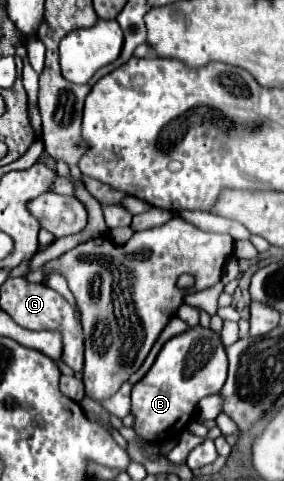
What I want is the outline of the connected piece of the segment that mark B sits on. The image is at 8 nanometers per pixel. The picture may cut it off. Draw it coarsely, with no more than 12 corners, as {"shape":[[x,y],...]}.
{"shape":[[196,324],[132,388],[134,430],[182,434],[224,386],[226,348]]}

